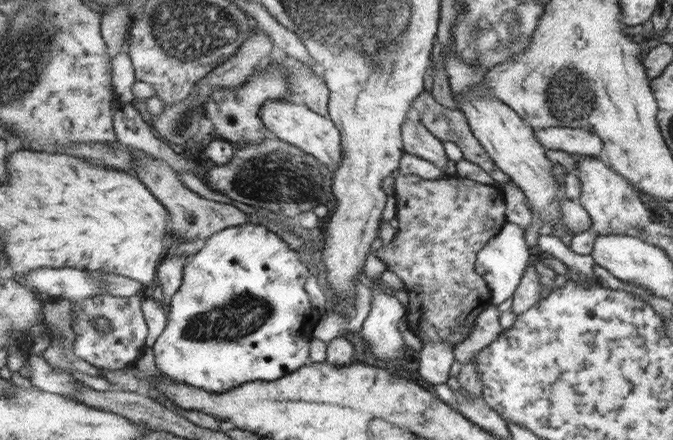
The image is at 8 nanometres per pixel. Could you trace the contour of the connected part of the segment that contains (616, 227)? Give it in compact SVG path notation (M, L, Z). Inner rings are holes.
M582 157L577 162L576 175L582 184L581 196L578 202L590 215L593 225L591 232L598 235L608 233L637 234L644 230L650 222L650 212L646 210L644 202L640 200L640 194L628 184L628 179L618 172L604 166L602 157Z

